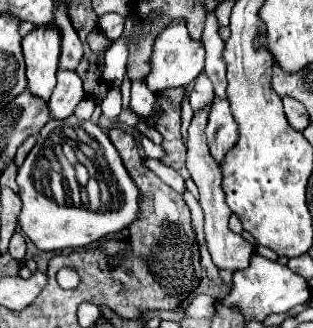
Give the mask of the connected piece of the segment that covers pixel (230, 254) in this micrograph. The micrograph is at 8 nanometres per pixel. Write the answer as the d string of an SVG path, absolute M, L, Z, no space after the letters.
M209 107L203 113L197 113L193 117L193 121L191 121L191 127L189 127L189 147L187 147L187 169L191 171L191 179L199 187L199 195L201 195L199 203L201 203L203 213L205 213L205 241L207 241L207 247L209 247L213 263L219 269L239 271L239 269L245 269L249 265L249 259L251 259L255 247L249 241L245 241L241 235L233 233L229 229L229 225L227 225L231 209L227 207L225 193L221 189L221 169L215 165L215 161L211 161L209 147L207 147L207 141L205 141L207 113L209 113Z

